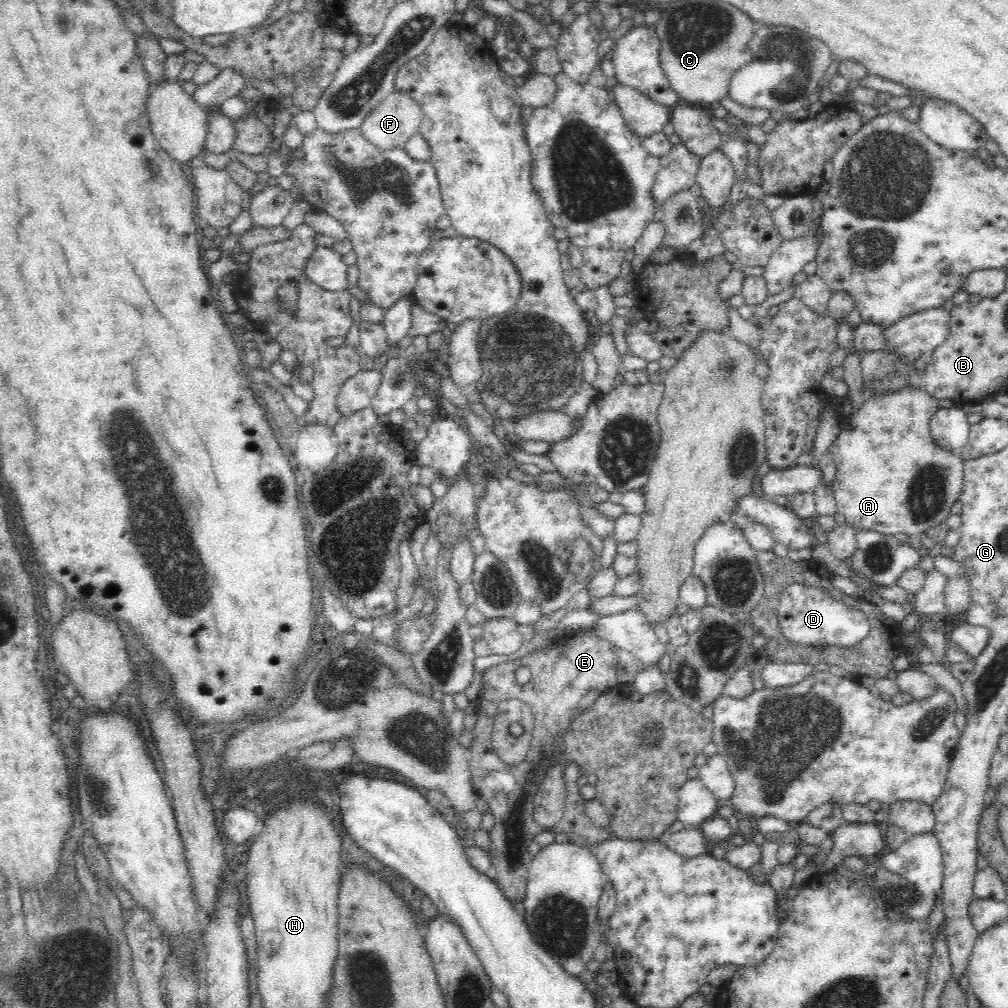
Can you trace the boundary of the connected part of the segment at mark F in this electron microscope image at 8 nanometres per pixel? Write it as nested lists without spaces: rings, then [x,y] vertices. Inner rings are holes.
[[[393,92],[364,119],[359,131],[380,151],[387,151],[403,148],[422,121],[421,106],[408,94]]]

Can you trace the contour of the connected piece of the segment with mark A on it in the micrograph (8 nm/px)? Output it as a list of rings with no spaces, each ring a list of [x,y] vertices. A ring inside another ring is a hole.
[[[906,386],[892,392],[870,395],[852,414],[842,419],[840,434],[831,445],[836,465],[833,483],[836,512],[857,530],[872,530],[904,539],[925,534],[950,516],[950,508],[959,500],[963,487],[963,462],[957,452],[938,447],[930,435],[930,419],[940,410],[939,399],[925,390]]]

